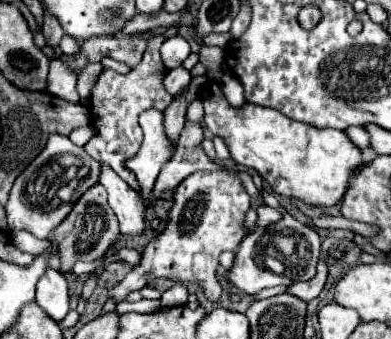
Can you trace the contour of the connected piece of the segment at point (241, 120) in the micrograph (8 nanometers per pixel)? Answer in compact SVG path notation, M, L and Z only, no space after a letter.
M209 81L199 99L205 107L207 129L221 137L237 165L255 169L275 193L297 197L307 205L331 207L349 187L349 173L363 165L361 151L339 129L319 129L311 123L285 117L281 111L243 103L239 109L231 107L219 87Z

